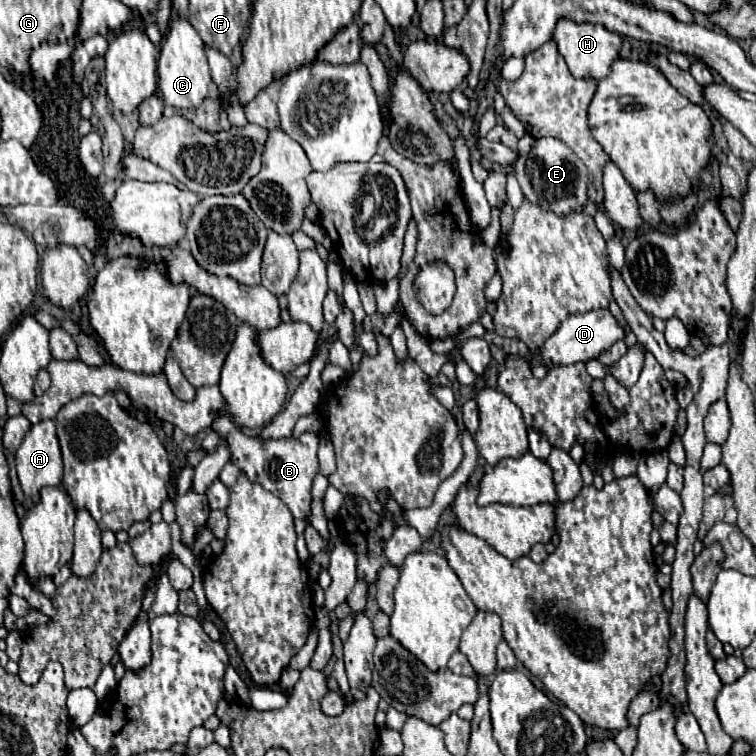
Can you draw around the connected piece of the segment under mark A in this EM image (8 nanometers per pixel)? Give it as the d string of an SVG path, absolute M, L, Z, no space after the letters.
M40 420L30 428L24 436L20 448L16 450L16 470L20 478L20 486L24 494L32 500L38 498L38 490L42 486L56 486L62 480L62 452L56 438L56 420Z

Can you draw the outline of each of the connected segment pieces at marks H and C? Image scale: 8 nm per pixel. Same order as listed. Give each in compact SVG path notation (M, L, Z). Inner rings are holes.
M562 18L554 28L554 42L558 44L560 54L564 56L570 72L576 78L600 80L610 74L610 64L618 58L622 38L616 32L608 32L602 24L590 24L590 22L578 24L570 18Z
M186 18L172 20L158 58L158 90L166 106L174 108L198 108L208 96L212 86L210 68L204 56L204 42Z

